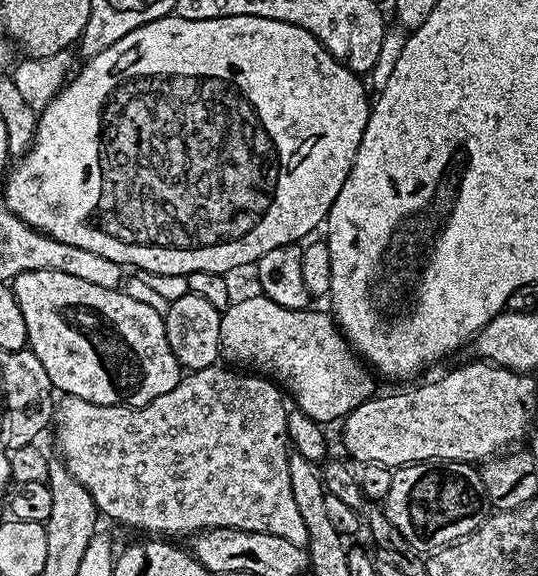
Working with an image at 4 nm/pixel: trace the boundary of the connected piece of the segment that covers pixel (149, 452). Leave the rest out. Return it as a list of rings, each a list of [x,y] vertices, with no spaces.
[[[215,366],[212,368],[195,368],[183,375],[168,394],[160,394],[151,404],[132,408],[129,404],[93,404],[84,398],[63,395],[57,401],[52,433],[58,439],[58,452],[66,469],[92,494],[92,502],[103,517],[115,520],[118,524],[128,524],[132,528],[143,528],[146,534],[170,534],[166,532],[186,532],[193,534],[203,528],[235,528],[236,530],[252,530],[280,534],[280,538],[288,538],[288,542],[296,542],[296,546],[306,548],[306,527],[304,518],[300,518],[300,510],[296,507],[296,498],[292,498],[292,478],[289,477],[289,458],[291,455],[290,435],[288,434],[288,407],[282,401],[284,392],[273,379],[257,374],[243,374],[233,367]]]

